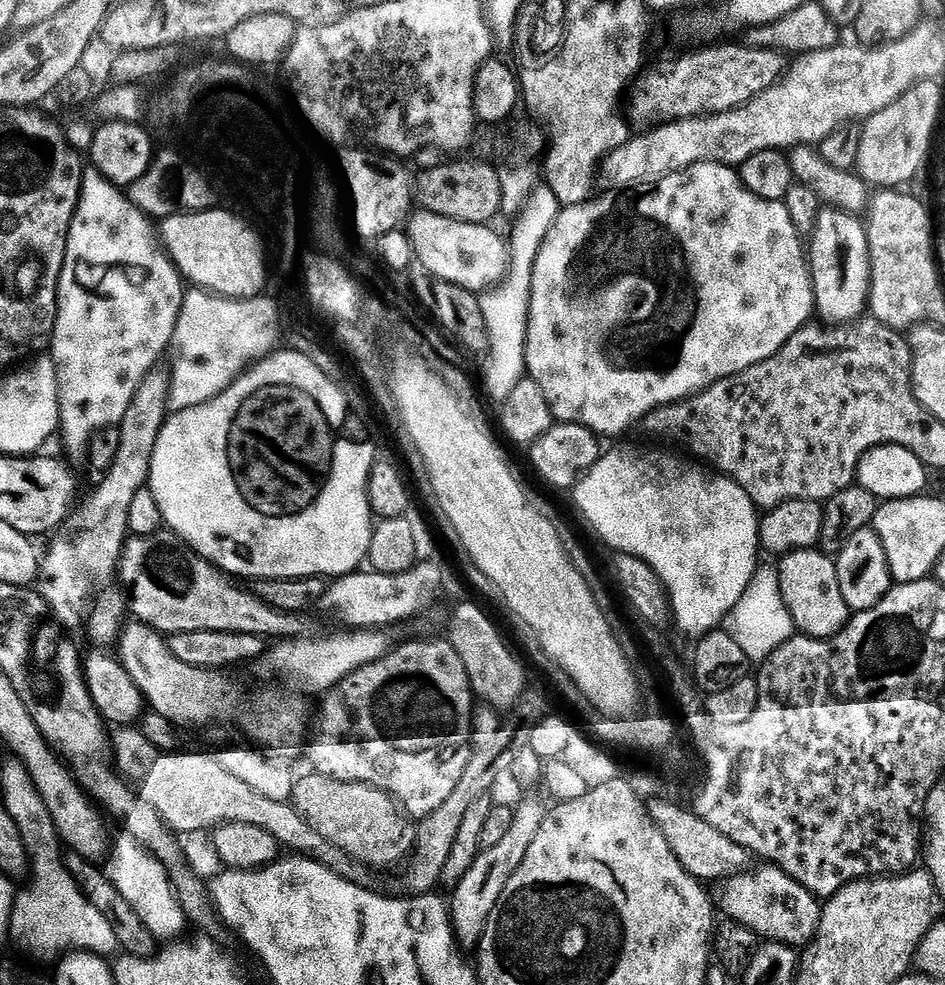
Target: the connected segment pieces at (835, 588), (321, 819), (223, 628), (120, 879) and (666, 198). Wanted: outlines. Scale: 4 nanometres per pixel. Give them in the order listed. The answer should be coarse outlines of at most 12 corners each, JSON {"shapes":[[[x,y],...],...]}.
{"shapes":[[[794,550],[777,565],[797,631],[829,640],[851,619],[835,559]],[[313,771],[290,803],[361,866],[412,855],[389,792]],[[168,530],[132,536],[118,580],[161,634],[303,637],[304,616],[234,586]],[[120,836],[106,878],[158,940],[188,919],[167,870]],[[703,160],[561,207],[524,366],[600,438],[813,319],[783,200]]]}

